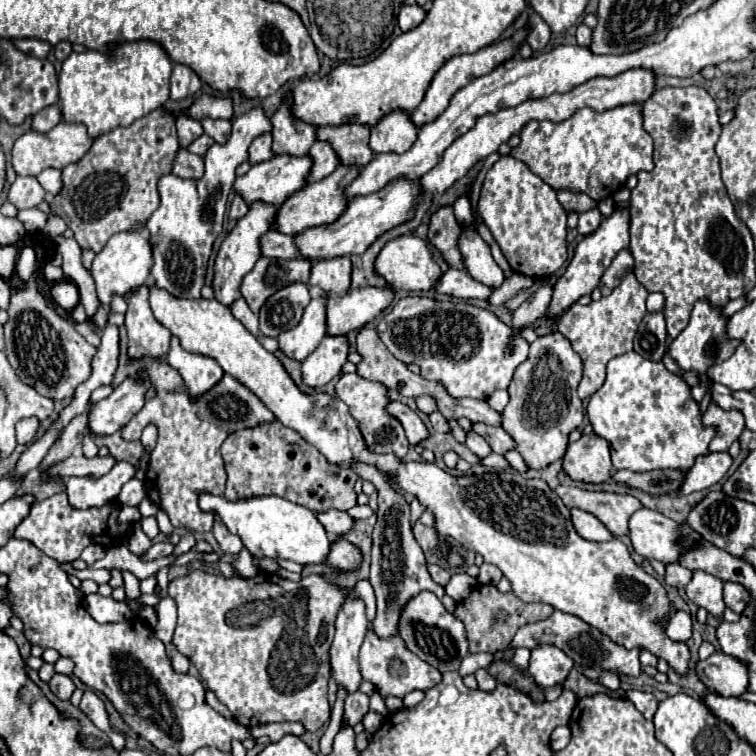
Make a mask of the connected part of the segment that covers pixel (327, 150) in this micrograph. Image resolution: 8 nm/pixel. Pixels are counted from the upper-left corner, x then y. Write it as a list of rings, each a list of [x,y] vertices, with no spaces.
[[[316,141],[310,149],[310,157],[314,161],[310,181],[320,181],[328,177],[340,165],[340,159],[336,157],[336,151],[332,149],[332,145],[328,145],[328,141]]]

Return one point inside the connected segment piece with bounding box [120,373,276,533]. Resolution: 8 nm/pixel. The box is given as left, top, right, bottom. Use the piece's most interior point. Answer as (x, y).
(186, 461)

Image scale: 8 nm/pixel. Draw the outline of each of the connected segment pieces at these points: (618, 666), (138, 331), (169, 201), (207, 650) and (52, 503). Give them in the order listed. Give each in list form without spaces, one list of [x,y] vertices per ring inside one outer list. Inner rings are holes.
[[[554,611],[550,619],[540,621],[540,625],[522,627],[512,641],[512,647],[520,647],[520,645],[524,645],[526,649],[534,649],[536,645],[556,645],[574,661],[578,669],[592,667],[592,669],[622,673],[630,677],[638,677],[642,673],[642,665],[638,661],[640,649],[624,649],[624,645],[616,645],[610,637],[604,637],[604,633],[600,633],[598,629],[592,629],[592,625],[584,623],[580,617],[568,615],[562,611]]]
[[[140,285],[140,289],[132,289],[132,293],[126,295],[126,327],[130,339],[128,351],[132,357],[148,355],[154,359],[164,359],[170,347],[170,331],[154,319],[148,293],[148,285]]]
[[[260,107],[250,109],[248,113],[232,121],[232,135],[226,145],[212,145],[204,157],[206,173],[198,181],[186,181],[176,175],[164,175],[158,183],[160,189],[160,207],[146,221],[152,233],[154,243],[154,267],[152,279],[156,285],[174,297],[200,299],[200,289],[204,287],[206,267],[212,253],[216,237],[222,233],[222,219],[226,209],[226,199],[236,179],[236,167],[248,161],[250,143],[272,131],[270,119]]]
[[[190,571],[188,575],[174,579],[170,583],[170,587],[168,587],[168,595],[174,597],[176,599],[176,605],[178,605],[178,627],[176,627],[176,633],[174,633],[174,645],[178,647],[180,653],[184,653],[194,663],[194,667],[200,671],[202,683],[232,711],[234,719],[240,725],[254,727],[254,725],[262,725],[262,723],[298,721],[308,731],[318,731],[330,719],[330,703],[328,703],[326,689],[328,689],[328,677],[330,677],[330,667],[328,667],[328,659],[330,659],[328,655],[330,653],[328,651],[330,651],[332,637],[334,637],[334,619],[336,619],[336,613],[340,611],[344,599],[350,593],[352,591],[342,591],[336,585],[328,583],[320,575],[308,575],[308,577],[302,577],[298,583],[294,583],[294,581],[282,579],[278,575],[272,577],[268,573],[258,573],[258,575],[248,577],[248,579],[240,579],[240,577],[226,579],[222,575],[212,575],[212,573],[204,573],[204,571]],[[272,655],[274,655],[274,671],[270,671],[270,675],[268,675],[268,667],[270,667]]]
[[[62,491],[36,503],[30,509],[30,515],[16,527],[14,537],[32,541],[40,551],[44,551],[58,563],[72,563],[74,559],[80,557],[86,545],[114,547],[124,541],[124,537],[130,531],[130,523],[118,523],[118,513],[120,513],[118,501],[112,501],[112,505],[102,505],[100,509],[84,509],[84,511],[72,509],[66,493]]]

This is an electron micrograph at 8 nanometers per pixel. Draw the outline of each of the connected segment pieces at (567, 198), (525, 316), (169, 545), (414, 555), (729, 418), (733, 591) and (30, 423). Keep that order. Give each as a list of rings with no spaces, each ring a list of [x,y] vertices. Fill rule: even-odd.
[[[558,189],[556,195],[558,195],[558,201],[566,213],[572,213],[572,211],[582,213],[582,211],[596,207],[596,201],[590,199],[586,193],[574,193],[574,191],[566,191],[566,189]]]
[[[540,285],[516,311],[514,311],[514,319],[512,319],[512,327],[516,329],[516,333],[530,325],[534,319],[538,319],[540,315],[546,313],[548,305],[552,299],[552,287],[550,285]]]
[[[162,541],[162,543],[154,543],[150,547],[150,551],[146,555],[142,555],[142,559],[146,561],[152,561],[152,559],[158,559],[158,557],[164,557],[164,555],[170,555],[174,551],[174,543],[172,541]]]
[[[354,463],[352,465],[354,473],[358,473],[362,479],[370,481],[376,485],[380,493],[380,503],[378,503],[378,523],[374,527],[372,535],[372,565],[370,565],[370,583],[376,591],[378,599],[378,613],[376,619],[372,621],[372,629],[378,637],[388,639],[392,635],[398,635],[398,619],[400,611],[404,609],[406,601],[420,591],[428,589],[438,595],[438,599],[444,597],[444,587],[434,583],[428,569],[426,569],[426,559],[416,543],[412,529],[410,529],[410,505],[406,503],[404,495],[396,491],[388,477],[380,473],[376,467],[366,465],[366,463]]]
[[[710,403],[704,413],[704,425],[716,425],[718,433],[710,443],[710,449],[728,449],[744,431],[744,415],[738,409],[722,409]]]
[[[724,583],[724,603],[730,607],[734,613],[742,613],[746,603],[750,599],[750,593],[736,583]]]
[[[26,417],[26,419],[20,419],[16,423],[16,439],[20,445],[28,445],[32,443],[32,439],[36,437],[38,433],[38,427],[40,427],[40,421],[36,417]]]

